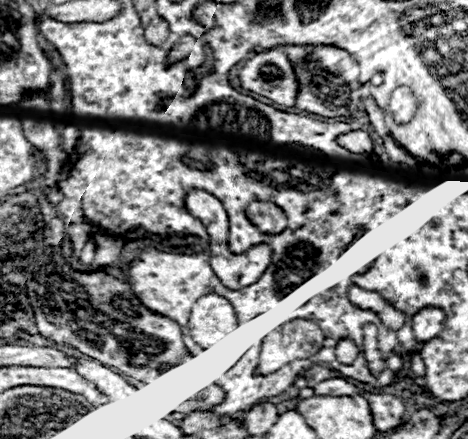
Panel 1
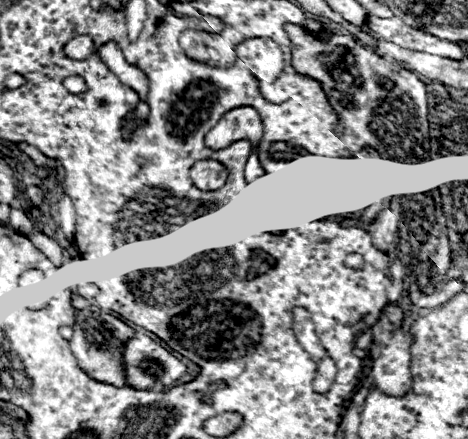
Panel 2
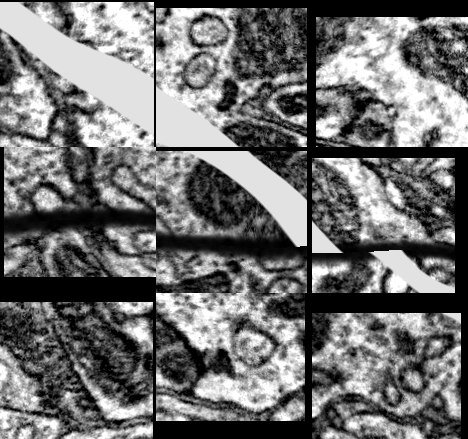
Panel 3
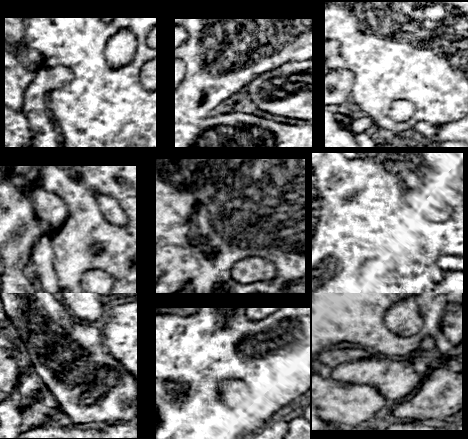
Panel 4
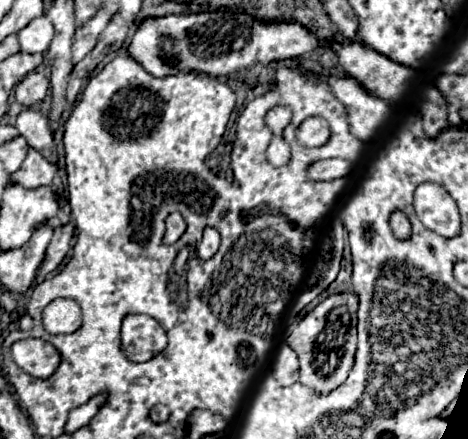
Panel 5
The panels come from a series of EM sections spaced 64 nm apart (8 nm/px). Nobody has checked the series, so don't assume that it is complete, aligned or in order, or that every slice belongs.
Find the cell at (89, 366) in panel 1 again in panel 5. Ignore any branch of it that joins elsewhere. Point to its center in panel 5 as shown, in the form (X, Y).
(34, 87)

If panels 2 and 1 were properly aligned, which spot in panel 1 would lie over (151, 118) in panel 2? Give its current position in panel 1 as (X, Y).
(329, 255)

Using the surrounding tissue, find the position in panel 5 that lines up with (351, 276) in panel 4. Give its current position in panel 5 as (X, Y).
(157, 318)

